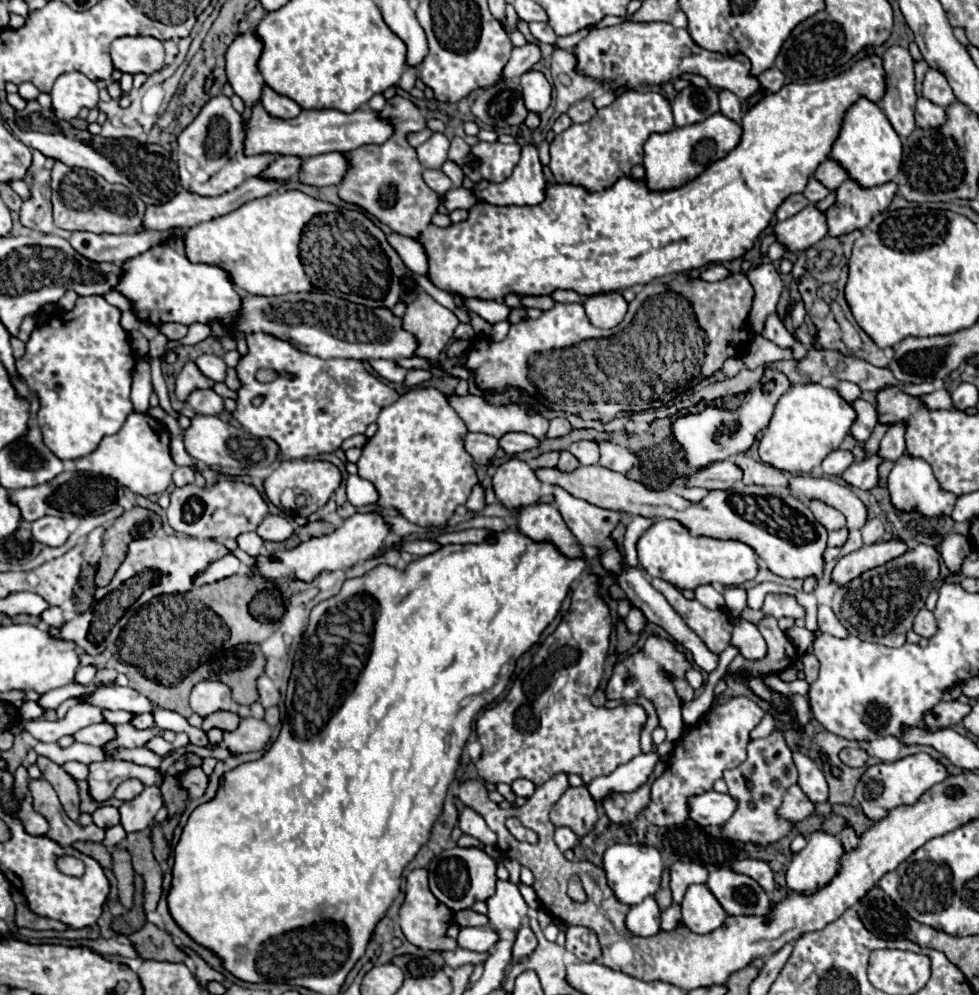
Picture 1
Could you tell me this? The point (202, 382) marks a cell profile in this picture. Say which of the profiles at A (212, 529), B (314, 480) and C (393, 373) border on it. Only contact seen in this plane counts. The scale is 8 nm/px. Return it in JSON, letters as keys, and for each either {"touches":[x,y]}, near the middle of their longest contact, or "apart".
{"A":"apart","B":"apart","C":"apart"}

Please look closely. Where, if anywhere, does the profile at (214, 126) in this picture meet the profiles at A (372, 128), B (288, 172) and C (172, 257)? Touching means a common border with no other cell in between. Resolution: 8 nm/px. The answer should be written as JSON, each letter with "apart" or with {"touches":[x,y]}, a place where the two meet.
{"A":{"touches":[254,154]},"B":{"touches":[268,164]},"C":"apart"}

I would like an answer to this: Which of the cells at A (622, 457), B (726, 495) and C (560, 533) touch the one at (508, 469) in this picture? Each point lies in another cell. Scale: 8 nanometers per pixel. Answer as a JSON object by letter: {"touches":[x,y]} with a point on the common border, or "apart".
{"A":"apart","B":{"touches":[537,476]},"C":{"touches":[527,506]}}

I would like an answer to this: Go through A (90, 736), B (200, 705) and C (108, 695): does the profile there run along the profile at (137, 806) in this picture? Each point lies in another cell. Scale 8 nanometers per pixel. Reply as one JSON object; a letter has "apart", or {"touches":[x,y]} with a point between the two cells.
{"A":"apart","B":"apart","C":"apart"}

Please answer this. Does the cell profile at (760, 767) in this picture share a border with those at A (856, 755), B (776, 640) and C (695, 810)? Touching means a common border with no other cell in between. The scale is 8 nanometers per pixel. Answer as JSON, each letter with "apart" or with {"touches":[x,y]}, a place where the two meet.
{"A":"apart","B":"apart","C":{"touches":[733,811]}}

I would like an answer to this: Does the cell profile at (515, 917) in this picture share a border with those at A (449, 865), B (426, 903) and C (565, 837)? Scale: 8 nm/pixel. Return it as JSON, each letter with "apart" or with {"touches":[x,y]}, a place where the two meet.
{"A":{"touches":[494,891]},"B":"apart","C":"apart"}

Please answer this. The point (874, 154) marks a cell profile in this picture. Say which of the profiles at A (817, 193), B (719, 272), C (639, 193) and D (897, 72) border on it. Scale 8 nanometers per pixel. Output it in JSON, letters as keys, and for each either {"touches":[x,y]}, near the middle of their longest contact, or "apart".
{"A":"apart","B":"apart","C":{"touches":[845,115]},"D":{"touches":[889,122]}}

